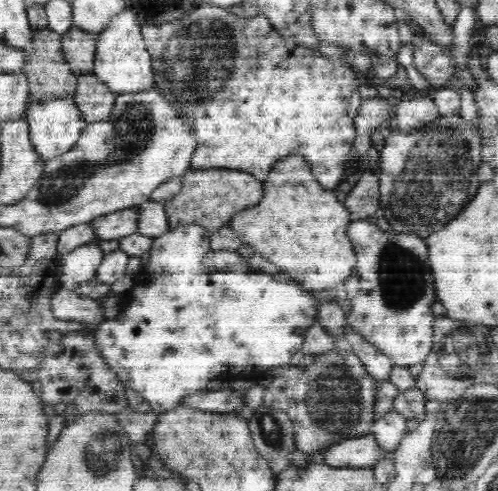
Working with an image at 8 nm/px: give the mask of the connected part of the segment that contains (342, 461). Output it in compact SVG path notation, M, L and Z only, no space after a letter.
M366 434L332 444L328 450L324 450L319 462L325 462L327 466L335 468L362 468L373 467L378 460L389 457L391 455L376 436Z

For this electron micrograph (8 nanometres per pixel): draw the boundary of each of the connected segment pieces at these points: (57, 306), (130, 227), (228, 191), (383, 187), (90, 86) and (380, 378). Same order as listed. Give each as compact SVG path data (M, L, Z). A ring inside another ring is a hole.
M62 288L52 296L53 315L58 320L85 321L89 326L96 326L104 320L101 300L84 298L73 290Z
M128 207L118 212L106 213L89 222L99 240L116 240L136 233L140 222L140 209Z
M210 168L210 170L189 169L182 175L182 190L163 202L170 228L185 224L199 224L207 230L217 231L226 226L236 212L258 204L262 198L262 184L248 172Z
M458 115L438 116L419 130L406 133L398 128L392 131L380 148L377 177L379 178L380 206L385 210L384 217L392 229L417 233L420 237L430 236L444 228L450 220L458 216L459 210L478 192L481 184L478 177L481 157L481 138L472 122Z
M93 72L77 76L77 89L73 99L85 121L96 123L109 119L117 93Z
M350 325L344 327L344 346L353 350L361 358L362 364L366 366L366 371L378 382L388 382L390 372L394 368L394 363L389 356L382 355L375 347L364 341L364 338L352 333Z

